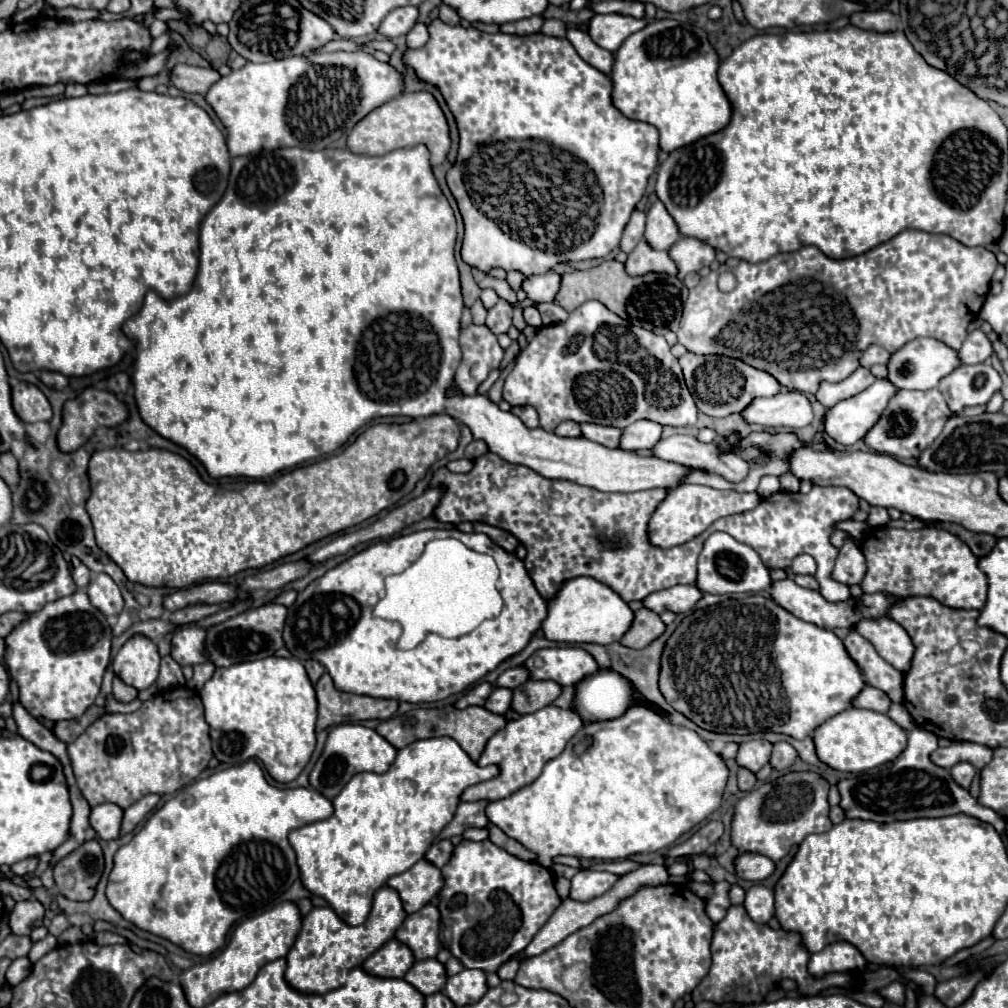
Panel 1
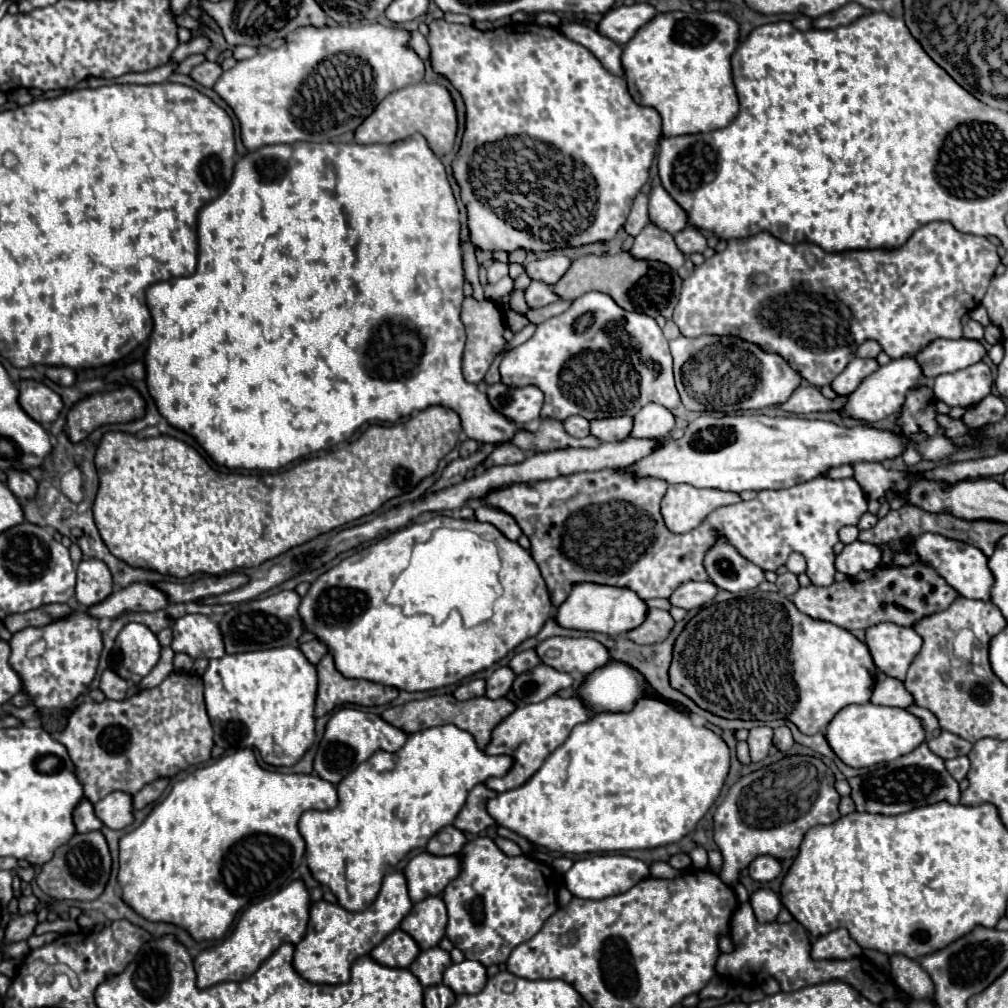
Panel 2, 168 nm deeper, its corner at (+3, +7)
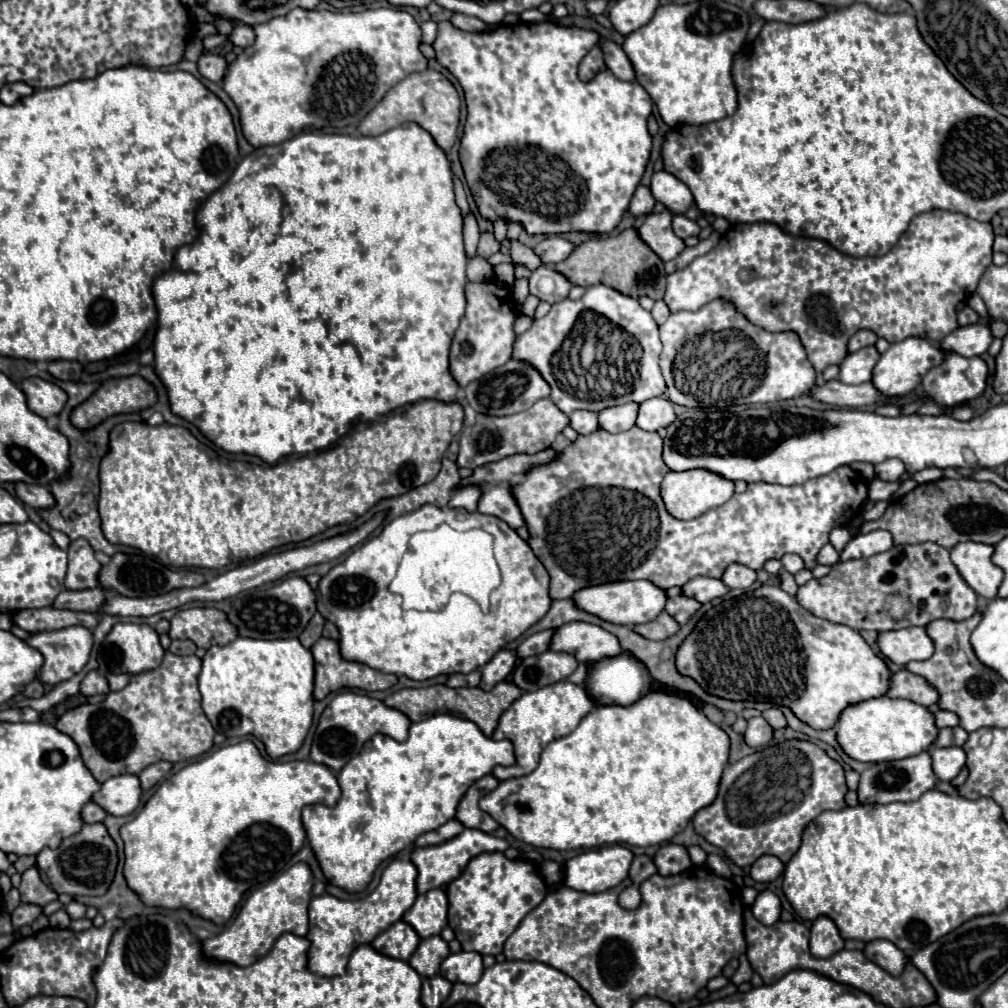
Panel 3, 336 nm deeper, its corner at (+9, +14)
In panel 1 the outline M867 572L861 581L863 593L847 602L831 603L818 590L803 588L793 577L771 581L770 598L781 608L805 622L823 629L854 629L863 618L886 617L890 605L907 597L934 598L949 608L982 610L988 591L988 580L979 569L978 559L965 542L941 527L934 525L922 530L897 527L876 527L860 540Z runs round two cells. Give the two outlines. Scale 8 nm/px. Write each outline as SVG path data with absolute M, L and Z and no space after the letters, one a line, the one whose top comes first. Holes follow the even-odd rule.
M934 525L922 530L906 530L897 527L876 527L860 540L860 550L865 556L867 572L861 581L864 594L884 593L894 595L898 600L907 597L924 596L934 598L949 608L982 610L988 591L988 580L979 569L978 559L965 542L941 527Z
M788 576L783 580L771 581L771 587L768 588L768 594L776 604L781 608L791 612L805 622L810 622L823 629L854 629L857 622L863 618L881 618L886 617L890 605L898 601L894 595L884 593L862 594L859 598L851 597L847 602L831 603L823 598L818 590L803 588L795 583L793 577Z

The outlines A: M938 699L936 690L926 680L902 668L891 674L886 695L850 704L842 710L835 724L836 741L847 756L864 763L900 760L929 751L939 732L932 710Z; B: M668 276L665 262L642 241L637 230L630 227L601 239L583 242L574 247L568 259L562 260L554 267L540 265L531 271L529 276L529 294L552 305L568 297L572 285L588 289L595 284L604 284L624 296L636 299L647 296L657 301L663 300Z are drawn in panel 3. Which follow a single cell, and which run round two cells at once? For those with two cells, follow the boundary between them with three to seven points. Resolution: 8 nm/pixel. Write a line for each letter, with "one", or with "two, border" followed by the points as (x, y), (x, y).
A: two, border (884, 695), (893, 698), (910, 699), (931, 708)
B: two, border (552, 267), (563, 276), (573, 284)

